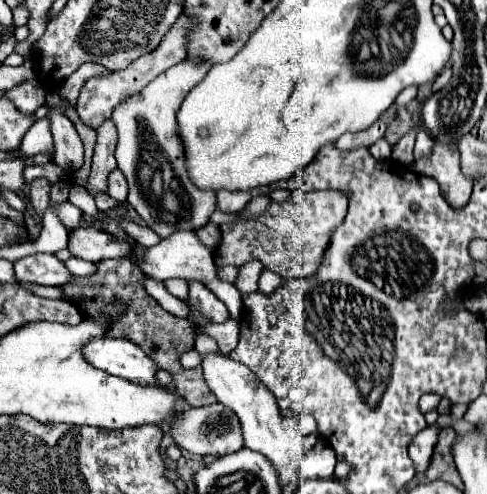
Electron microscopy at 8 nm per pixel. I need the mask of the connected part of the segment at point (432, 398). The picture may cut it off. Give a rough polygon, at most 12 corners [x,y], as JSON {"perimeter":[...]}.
{"perimeter":[[427,393],[419,401],[421,413],[439,405],[441,395]]}

